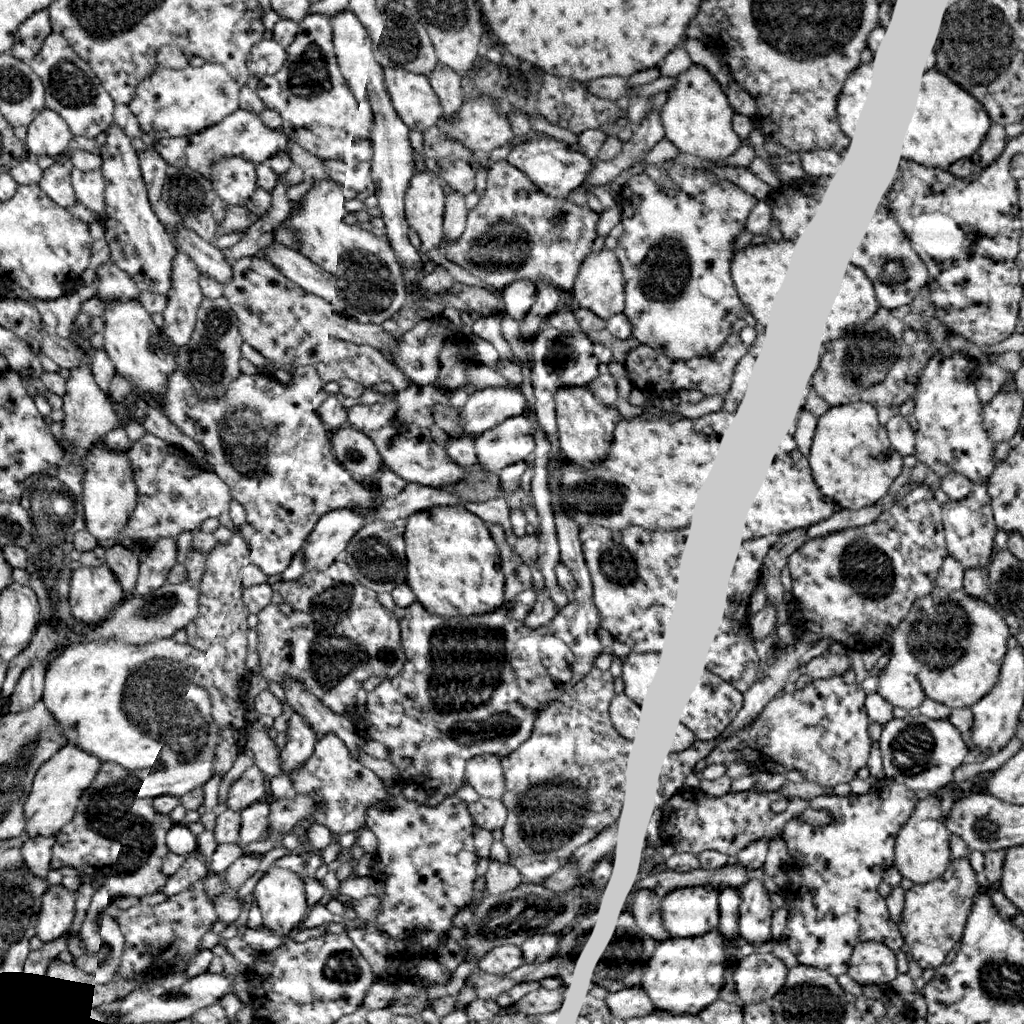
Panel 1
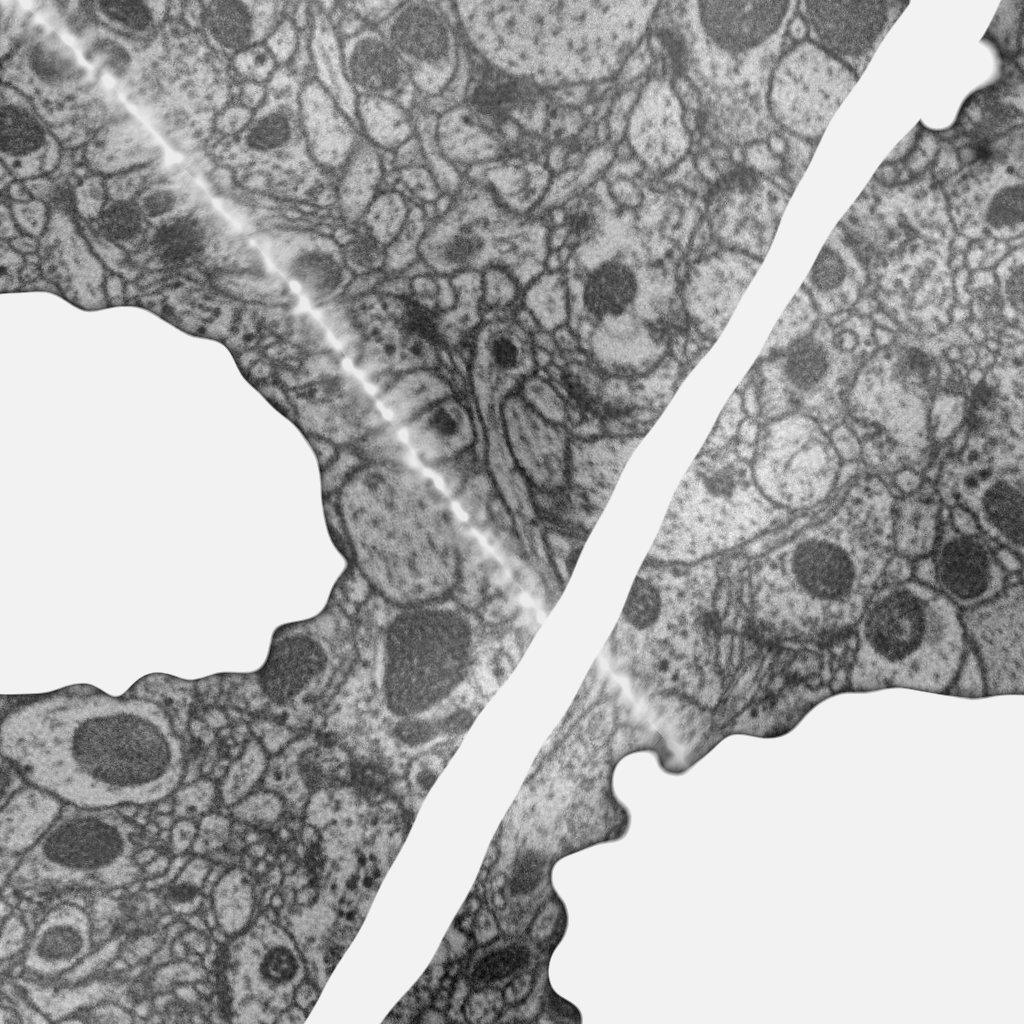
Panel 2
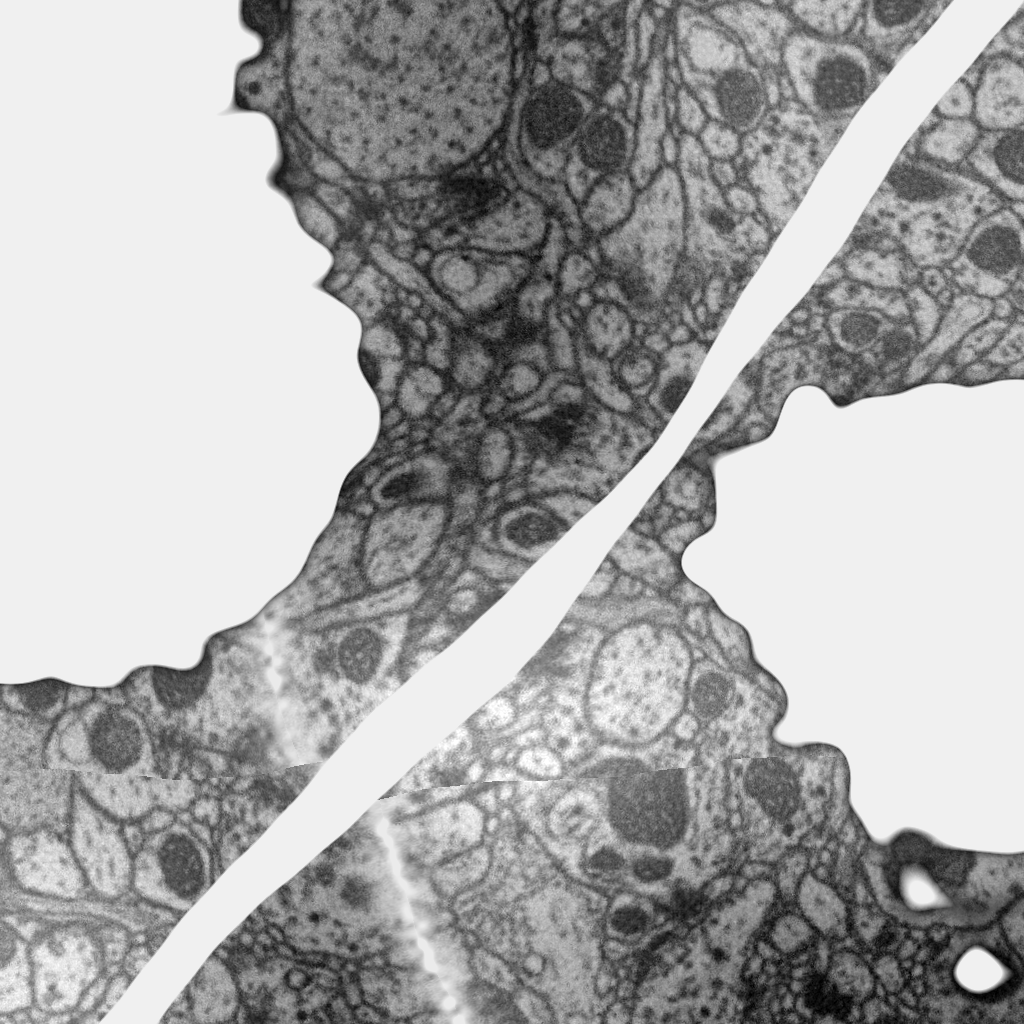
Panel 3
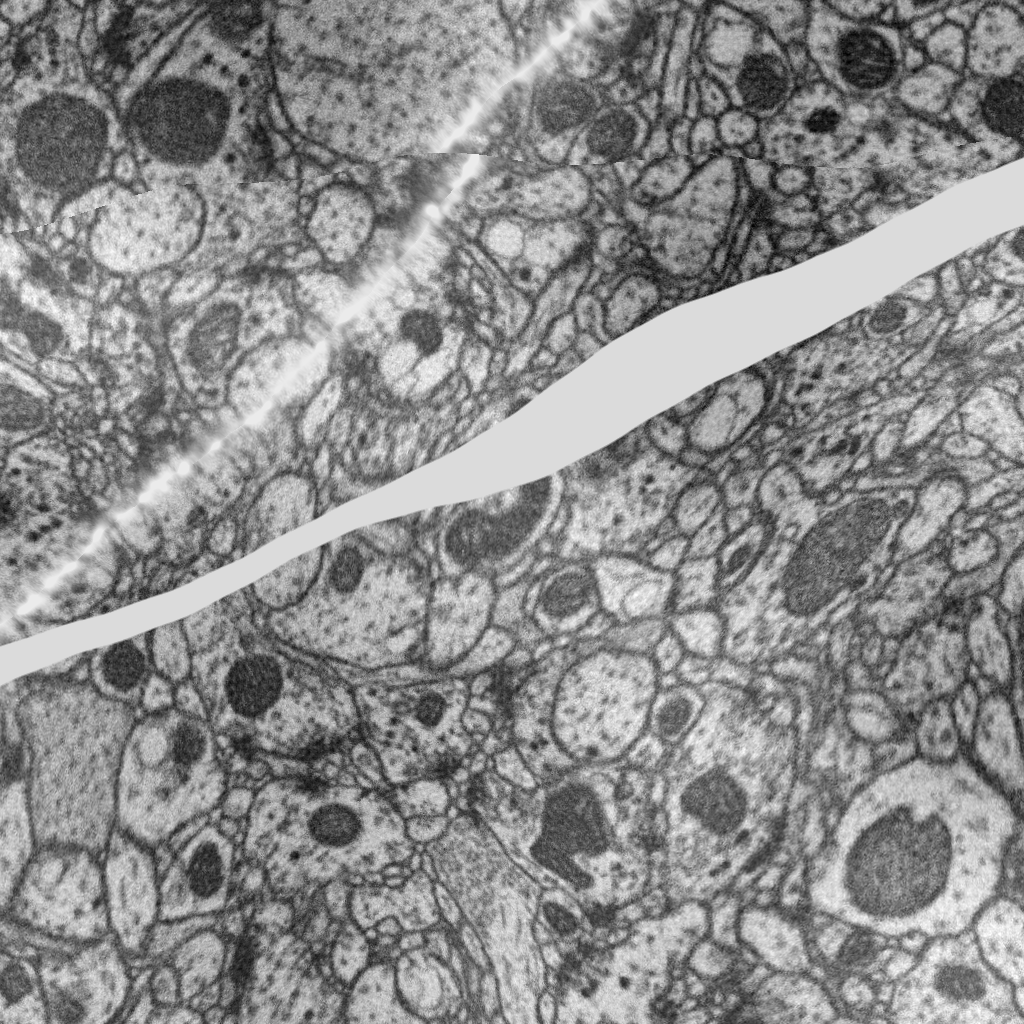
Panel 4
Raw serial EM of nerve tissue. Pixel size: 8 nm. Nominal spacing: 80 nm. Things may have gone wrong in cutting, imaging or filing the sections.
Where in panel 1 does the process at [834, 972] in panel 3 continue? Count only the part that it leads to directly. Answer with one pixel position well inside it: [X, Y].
[253, 827]

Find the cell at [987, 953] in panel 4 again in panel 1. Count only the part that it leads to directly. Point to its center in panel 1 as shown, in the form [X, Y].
[52, 803]

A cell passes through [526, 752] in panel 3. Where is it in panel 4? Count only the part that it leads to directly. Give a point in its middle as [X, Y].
[507, 765]

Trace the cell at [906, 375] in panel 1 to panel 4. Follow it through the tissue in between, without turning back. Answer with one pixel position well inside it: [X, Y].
[272, 443]

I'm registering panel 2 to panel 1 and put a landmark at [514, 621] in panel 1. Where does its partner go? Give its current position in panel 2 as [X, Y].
[478, 610]

